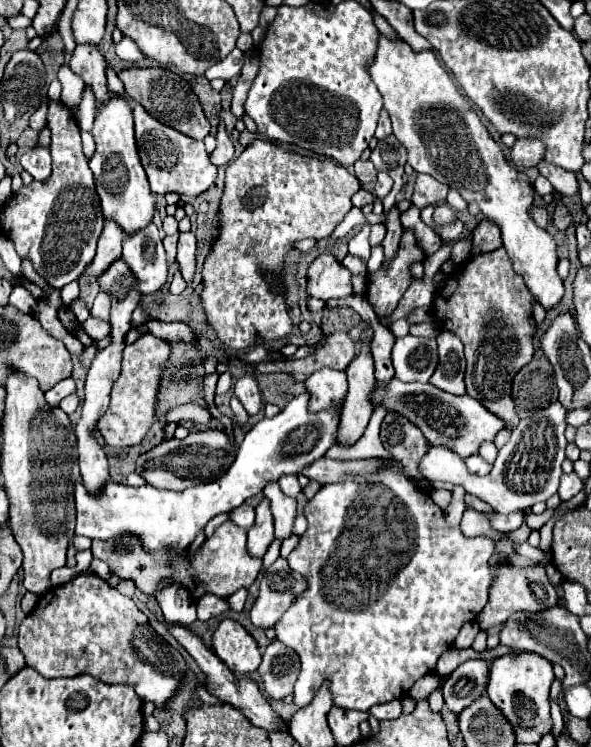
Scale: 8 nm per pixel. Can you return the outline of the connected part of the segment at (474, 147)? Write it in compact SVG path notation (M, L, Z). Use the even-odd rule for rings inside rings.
M381 35L377 55L369 73L385 99L385 109L389 111L389 117L393 121L393 135L409 151L407 163L417 173L429 173L439 183L457 189L467 203L477 203L483 215L501 229L503 247L507 249L507 255L517 275L525 279L529 291L545 309L555 307L563 297L563 281L555 271L557 269L555 239L545 229L541 229L531 217L531 205L535 195L529 177L509 165L501 147L493 141L487 127L481 123L481 117L471 109L471 103L459 93L457 85L451 81L449 73L439 63L435 53L433 51L415 53L405 41L389 41L385 35Z

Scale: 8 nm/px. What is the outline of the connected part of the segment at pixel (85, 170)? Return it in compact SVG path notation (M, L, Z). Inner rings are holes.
M49 101L49 115L47 115L47 125L51 129L51 157L53 157L53 173L47 181L41 183L31 183L23 185L19 193L15 195L15 203L11 207L3 207L1 211L1 221L3 221L3 231L5 235L15 243L15 249L19 257L29 257L33 261L33 267L37 273L47 279L55 287L63 287L71 279L77 281L91 259L95 257L95 247L97 239L103 229L103 211L99 203L99 195L95 191L93 183L93 173L89 169L89 159L83 153L81 147L81 135L79 135L79 125L75 123L75 115L67 107L63 107L59 101Z

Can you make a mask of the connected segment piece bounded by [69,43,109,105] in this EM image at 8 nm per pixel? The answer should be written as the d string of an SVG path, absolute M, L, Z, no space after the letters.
M91 43L77 45L71 55L71 61L69 61L69 67L79 77L83 77L83 81L87 85L91 85L91 89L97 97L97 105L109 97L107 79L105 79L105 65L107 63L105 63L103 55L99 53L97 45L91 45Z

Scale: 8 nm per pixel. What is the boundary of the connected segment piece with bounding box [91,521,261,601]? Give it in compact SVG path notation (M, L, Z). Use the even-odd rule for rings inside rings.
M225 521L213 533L213 537L207 539L197 549L195 555L191 555L189 551L183 551L183 555L175 555L175 551L169 551L167 555L163 553L147 555L145 551L141 551L139 541L133 535L125 535L125 539L121 541L93 541L91 553L93 557L105 561L113 575L121 579L133 579L137 587L149 597L155 597L159 579L171 577L181 581L195 601L205 593L215 593L217 597L227 599L239 587L251 587L261 569L261 559L251 557L247 551L247 531L243 531L233 521Z

